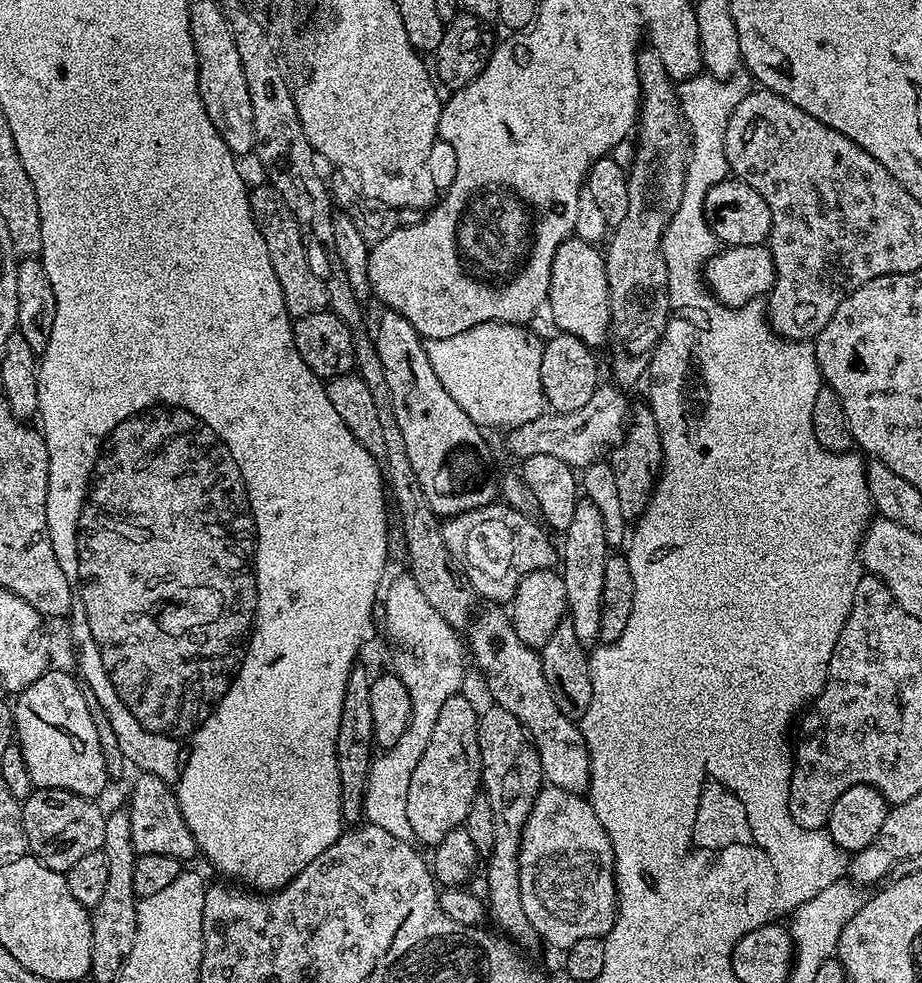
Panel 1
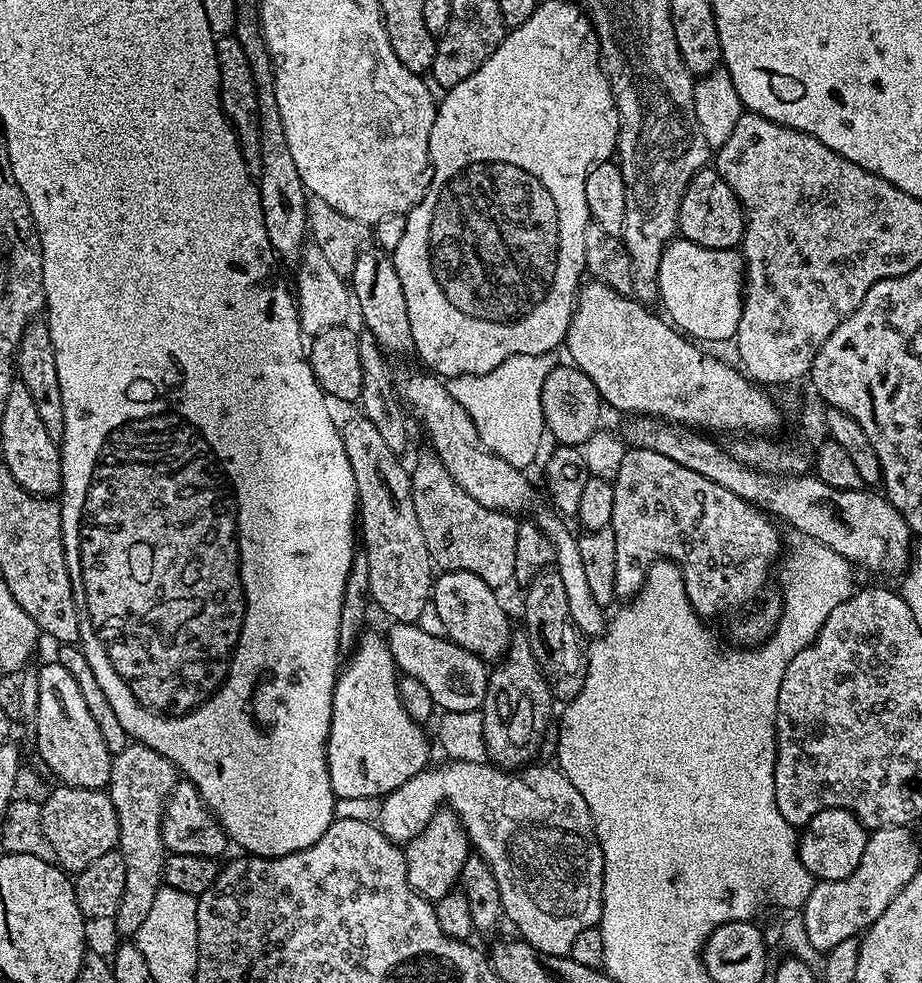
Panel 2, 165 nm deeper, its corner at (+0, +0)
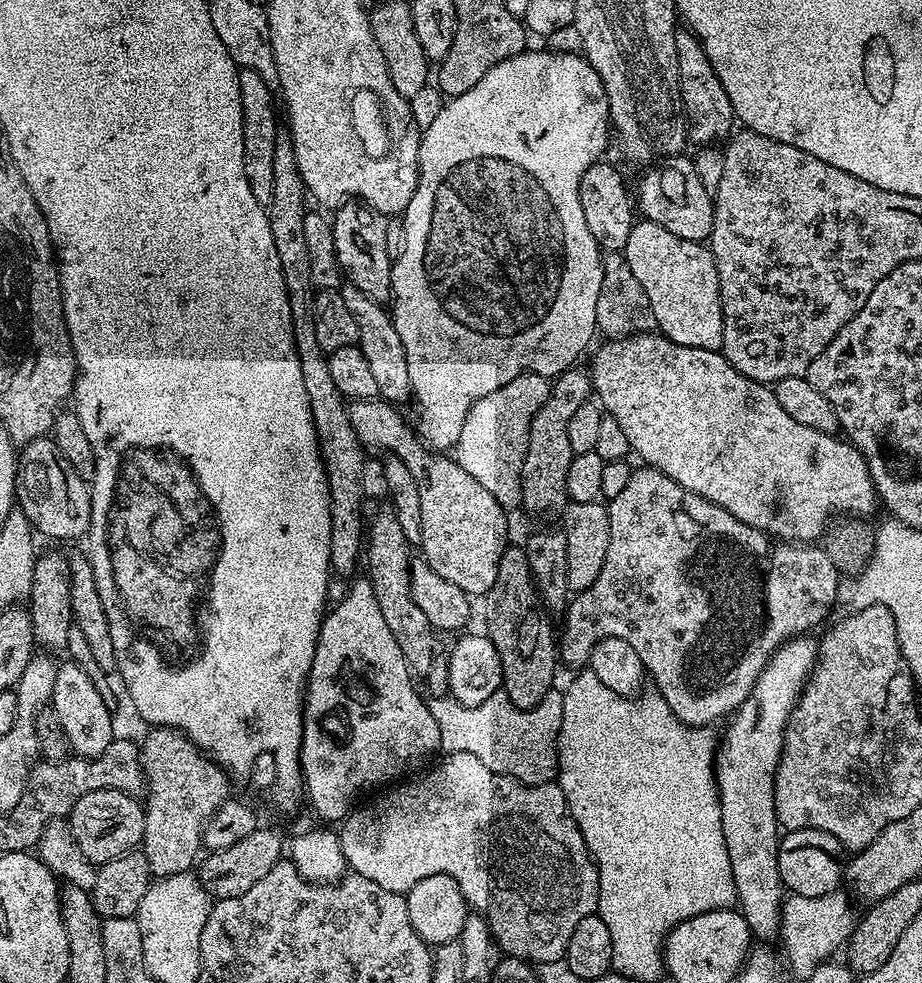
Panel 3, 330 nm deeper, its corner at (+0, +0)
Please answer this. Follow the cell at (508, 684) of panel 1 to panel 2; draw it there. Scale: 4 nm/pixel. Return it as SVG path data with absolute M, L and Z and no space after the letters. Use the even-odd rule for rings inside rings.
M444 570L432 581L430 606L438 618L442 618L444 635L485 662L499 661L508 651L514 635L512 624L496 596L499 596L497 589L482 582L478 574L466 570Z

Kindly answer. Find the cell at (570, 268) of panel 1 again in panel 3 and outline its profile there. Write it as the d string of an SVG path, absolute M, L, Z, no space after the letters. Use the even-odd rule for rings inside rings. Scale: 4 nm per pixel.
M656 330L640 332L637 336L612 338L604 343L608 344L602 345L597 350L596 357L592 360L592 368L590 367L592 390L599 407L607 415L612 416L614 422L618 422L618 426L622 426L629 449L633 453L637 452L644 459L641 461L647 467L656 468L662 474L674 478L678 486L722 506L730 514L734 514L734 518L746 522L746 526L765 532L769 538L775 538L780 542L819 541L833 518L841 514L868 518L871 517L871 512L878 508L876 487L860 451L839 435L823 433L822 430L810 429L809 426L794 422L793 418L790 418L790 415L786 414L778 404L778 398L773 389L769 385L759 384L757 380L746 378L738 370L734 370L734 366L730 366L730 362L724 357L723 351L711 352L694 346L678 346L673 340Z

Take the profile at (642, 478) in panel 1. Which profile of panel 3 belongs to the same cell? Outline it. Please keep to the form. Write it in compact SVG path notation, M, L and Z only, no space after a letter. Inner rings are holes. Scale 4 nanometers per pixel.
M640 466L633 471L632 477L630 478L630 482L628 485L621 490L618 494L618 498L614 498L613 500L607 501L606 507L608 509L608 517L610 518L610 547L606 550L606 562L602 562L602 570L598 574L598 578L594 578L594 586L590 586L586 590L582 590L581 592L575 593L569 599L568 606L566 611L563 613L562 619L564 619L564 629L559 629L558 632L558 660L561 665L569 664L572 667L572 670L580 670L588 664L588 659L590 658L590 654L594 650L594 646L598 641L604 640L607 636L613 636L614 638L618 638L622 642L626 642L630 645L633 652L638 654L638 658L641 662L644 663L645 673L650 677L652 676L652 680L654 683L655 691L659 692L661 698L666 702L666 706L670 706L670 710L679 720L681 720L684 724L688 725L690 728L702 728L705 726L712 726L717 723L716 721L716 556L724 556L724 542L728 540L734 540L734 542L738 542L742 536L744 536L744 528L742 528L742 521L738 518L734 518L734 514L722 514L722 510L716 510L716 504L714 502L710 502L706 498L702 498L698 494L694 494L690 490L686 490L682 486L678 486L678 482L674 482L674 478L670 478L666 474L662 474L656 468L650 468L647 466Z

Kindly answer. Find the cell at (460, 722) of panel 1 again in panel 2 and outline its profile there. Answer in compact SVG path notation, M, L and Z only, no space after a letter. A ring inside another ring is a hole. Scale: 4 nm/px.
M451 810L435 812L430 822L404 848L410 886L423 900L437 902L457 887L460 871L470 855L464 823Z

